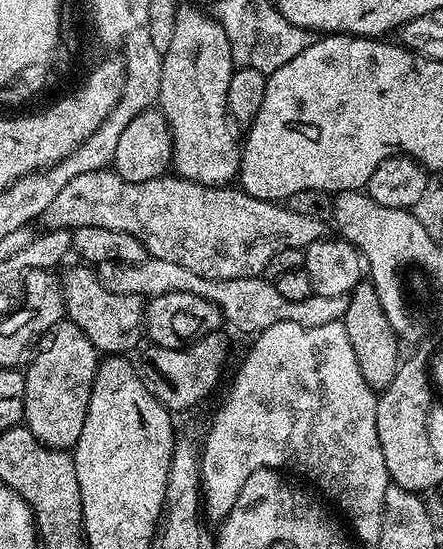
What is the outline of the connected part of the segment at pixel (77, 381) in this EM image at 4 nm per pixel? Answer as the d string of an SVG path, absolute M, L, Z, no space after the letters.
M64 319L48 334L45 349L28 362L25 375L24 426L52 449L72 450L79 435L83 435L83 423L87 419L87 407L95 383L99 364L98 349L75 322Z

